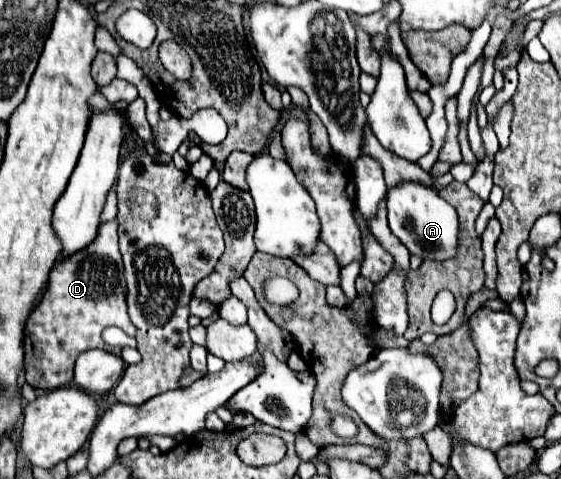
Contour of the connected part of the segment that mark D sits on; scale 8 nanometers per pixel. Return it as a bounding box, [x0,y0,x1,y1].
[24,220,136,390]

